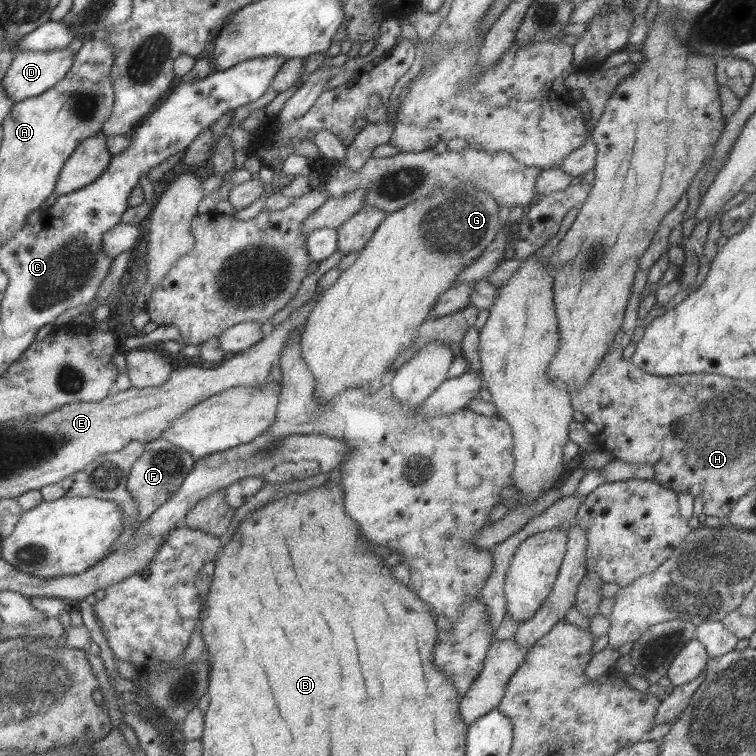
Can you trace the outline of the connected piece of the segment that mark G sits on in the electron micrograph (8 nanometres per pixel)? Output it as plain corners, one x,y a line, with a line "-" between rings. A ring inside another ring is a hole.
463,181
451,190
449,190
449,188
433,189
430,195
416,198
403,208
386,214
386,217
383,218
379,226
375,228
371,238
365,243
365,246
357,252
357,257
353,263
351,263
349,267
342,269
335,283
321,292
320,297
314,302
313,308
307,315
302,333
300,334
300,349
304,363
314,378
313,394
316,396
316,401
322,403
331,400
337,393
349,387
357,387
358,389
363,389
365,392
374,391
381,386
381,383
383,383
385,379
388,379
392,375
395,368
390,368
391,361
395,358
396,354
405,350
412,343
413,337
416,338
420,322
428,318
428,310
433,306
437,297
444,290
455,285
455,280
457,280
456,274
459,270
465,265
469,265
495,238
495,235
503,224
497,217
498,209
499,206
495,202
495,199
487,191
482,191
474,187
471,183

